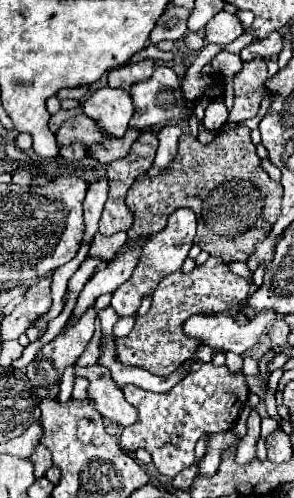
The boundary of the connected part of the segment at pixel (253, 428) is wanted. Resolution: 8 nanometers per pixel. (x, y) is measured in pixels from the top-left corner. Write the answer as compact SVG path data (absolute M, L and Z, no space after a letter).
M256 409L250 413L248 417L248 431L246 435L240 439L238 447L236 447L236 463L238 465L248 465L256 459L256 443L260 439L260 417L256 413Z

